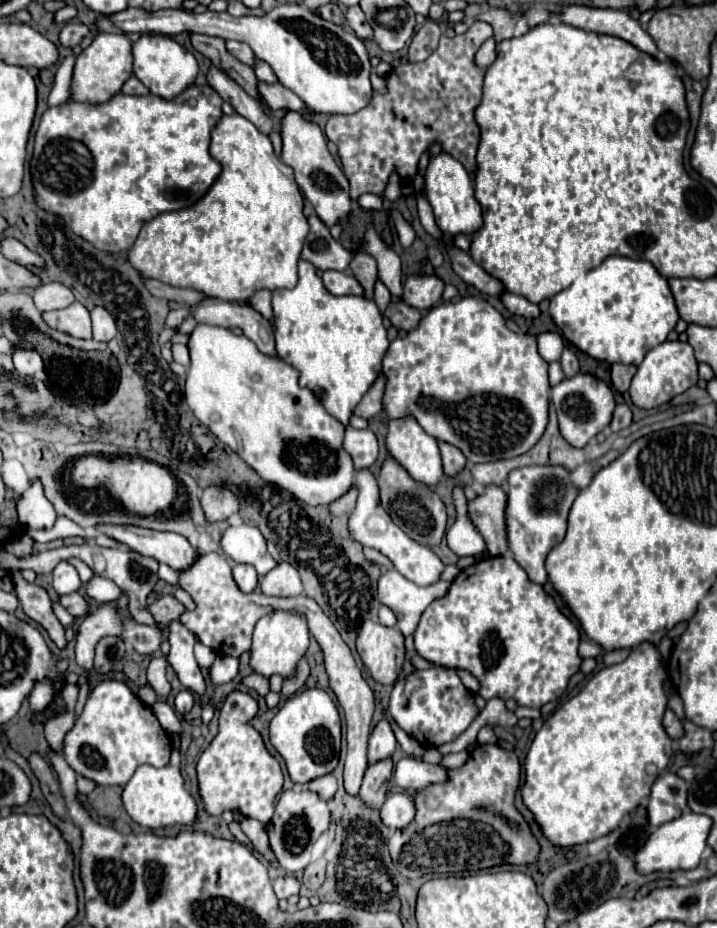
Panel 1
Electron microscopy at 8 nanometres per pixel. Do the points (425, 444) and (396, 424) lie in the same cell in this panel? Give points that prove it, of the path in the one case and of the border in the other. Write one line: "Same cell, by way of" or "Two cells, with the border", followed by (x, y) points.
Same cell, by way of (425, 440)

